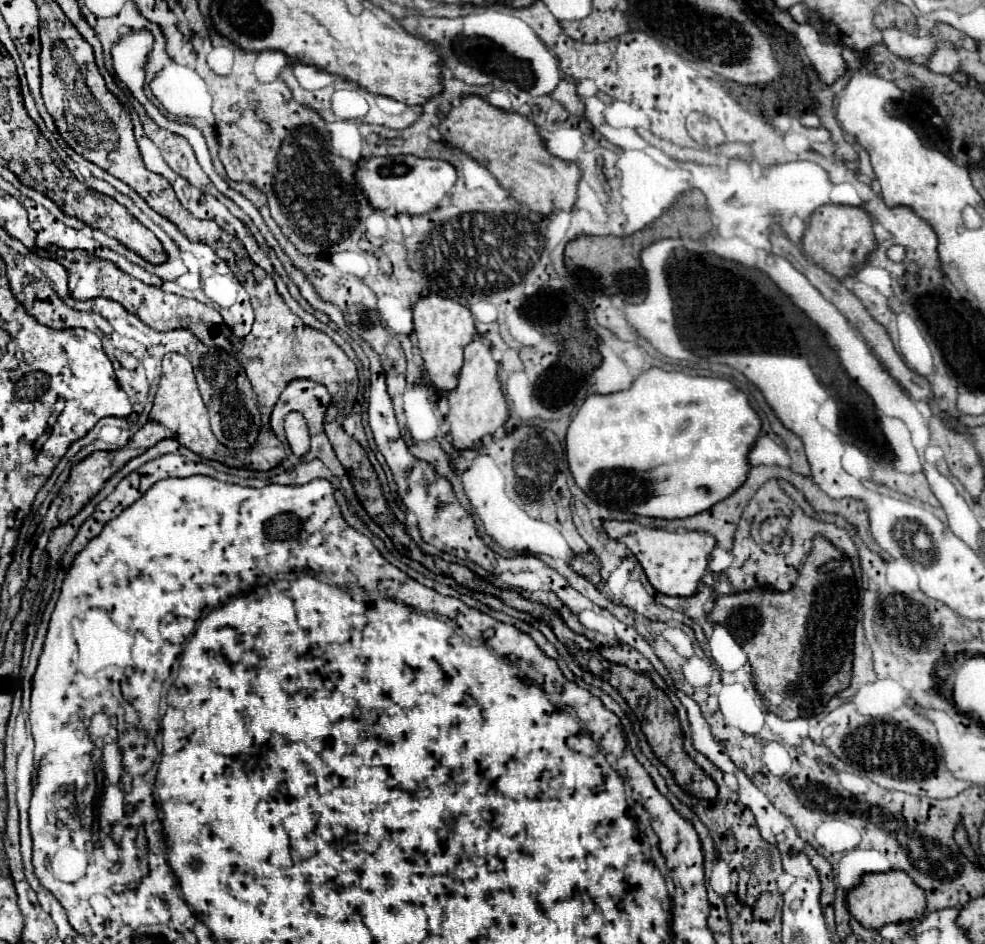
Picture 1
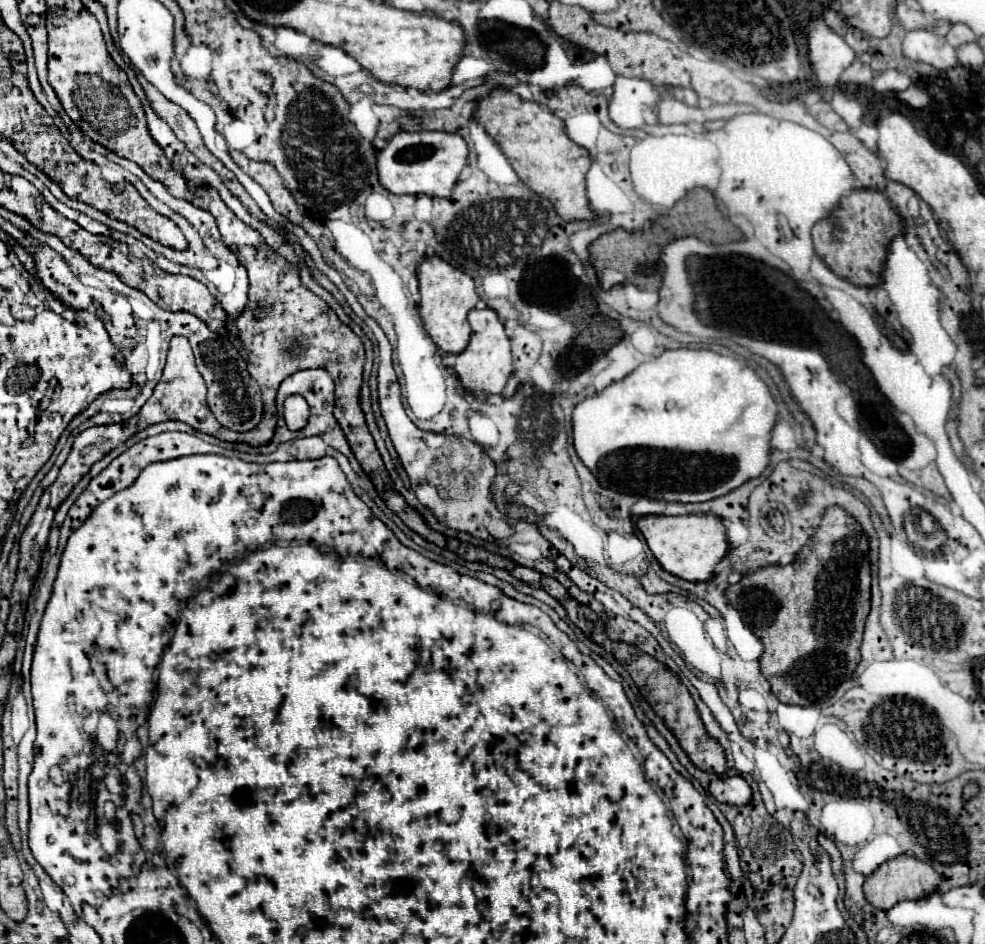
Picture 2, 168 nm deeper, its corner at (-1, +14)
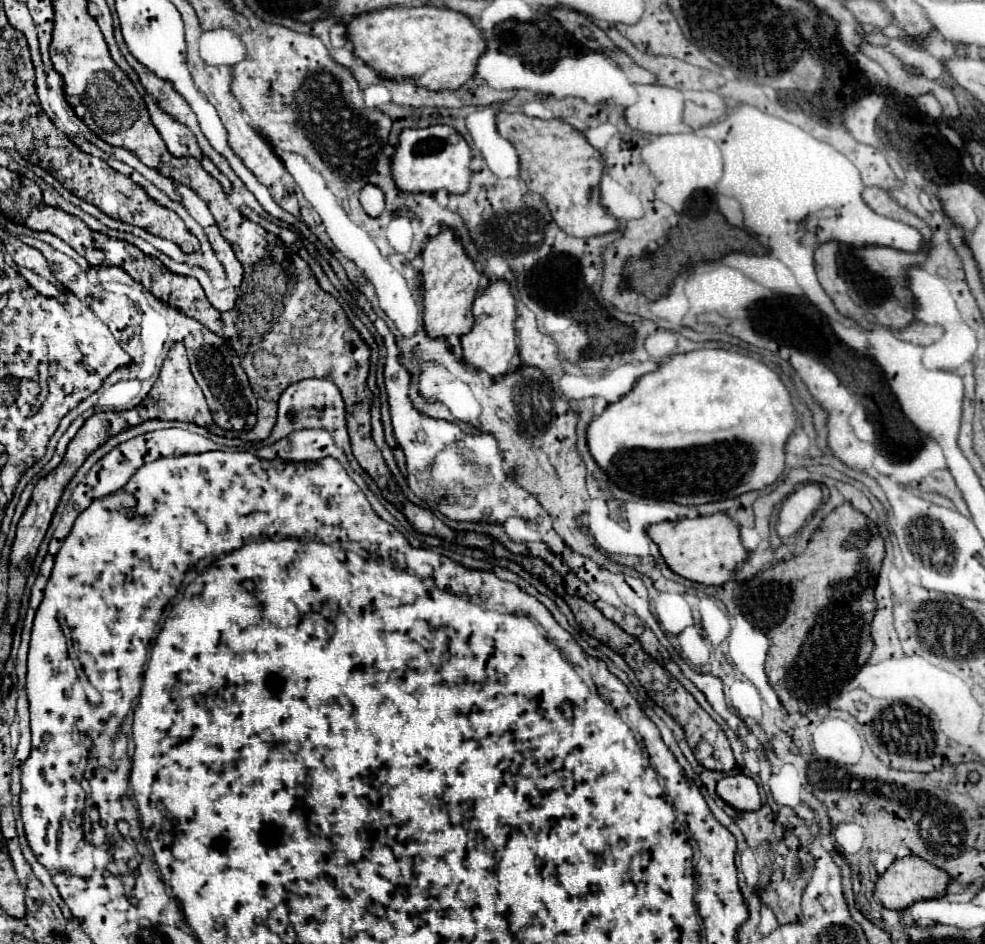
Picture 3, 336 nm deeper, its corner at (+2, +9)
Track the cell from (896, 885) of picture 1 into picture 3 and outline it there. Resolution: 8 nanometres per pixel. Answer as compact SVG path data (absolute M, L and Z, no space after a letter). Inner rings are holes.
M907 855L903 859L897 859L877 881L875 885L875 897L883 903L883 907L887 909L897 909L903 911L909 905L923 901L923 899L937 899L943 897L949 885L949 873L945 873L943 869L927 863L925 859L917 857L917 855Z

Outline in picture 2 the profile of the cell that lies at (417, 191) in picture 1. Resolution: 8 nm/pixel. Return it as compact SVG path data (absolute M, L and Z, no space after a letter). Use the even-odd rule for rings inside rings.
M398 132L376 156L378 180L392 194L426 194L448 198L458 174L466 166L468 146L458 134Z

